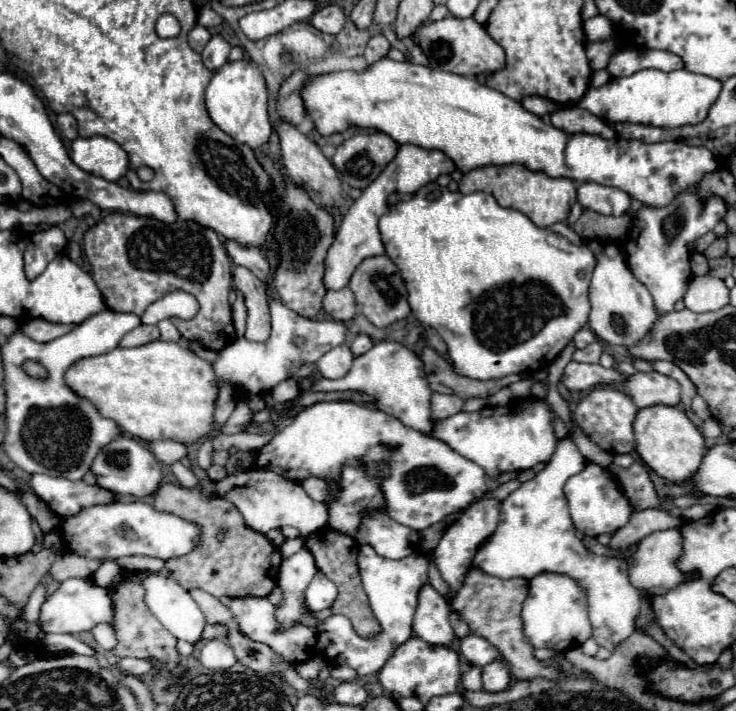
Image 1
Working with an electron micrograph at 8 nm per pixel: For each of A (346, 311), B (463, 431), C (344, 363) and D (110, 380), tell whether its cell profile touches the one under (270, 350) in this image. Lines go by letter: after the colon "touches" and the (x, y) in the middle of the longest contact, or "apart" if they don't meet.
A: touches (339, 320)
B: apart
C: touches (330, 350)
D: touches (215, 375)

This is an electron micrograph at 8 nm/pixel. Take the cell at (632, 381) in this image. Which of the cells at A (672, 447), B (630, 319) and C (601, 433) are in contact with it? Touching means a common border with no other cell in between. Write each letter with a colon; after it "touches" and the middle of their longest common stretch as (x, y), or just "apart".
A: touches (659, 404)
B: apart
C: touches (630, 398)

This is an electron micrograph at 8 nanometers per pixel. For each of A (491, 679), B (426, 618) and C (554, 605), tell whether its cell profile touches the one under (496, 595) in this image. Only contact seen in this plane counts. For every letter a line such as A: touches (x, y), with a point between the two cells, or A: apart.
A: touches (507, 665)
B: touches (449, 604)
C: touches (522, 619)

